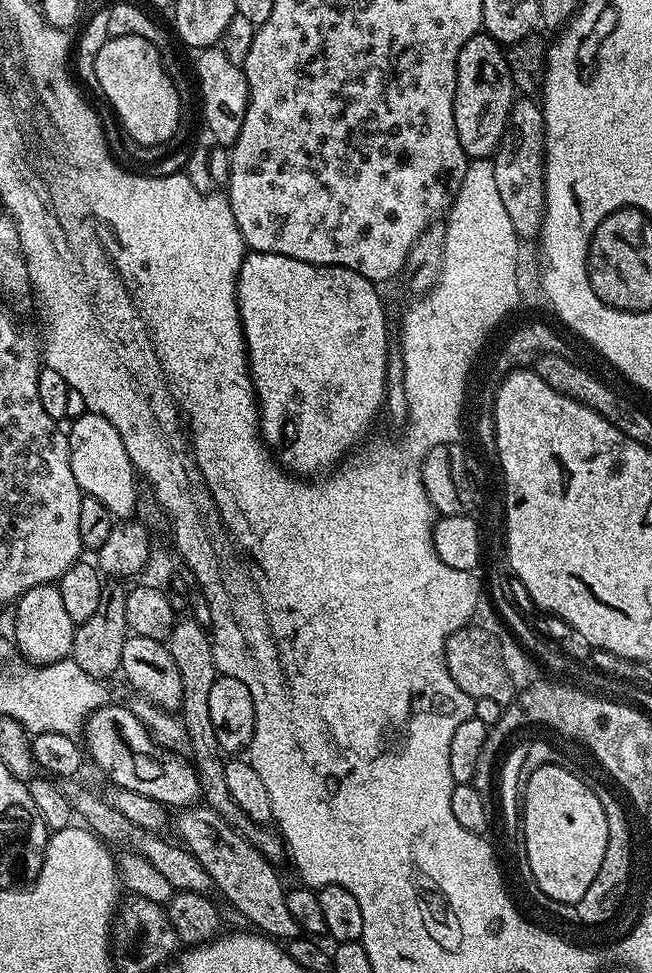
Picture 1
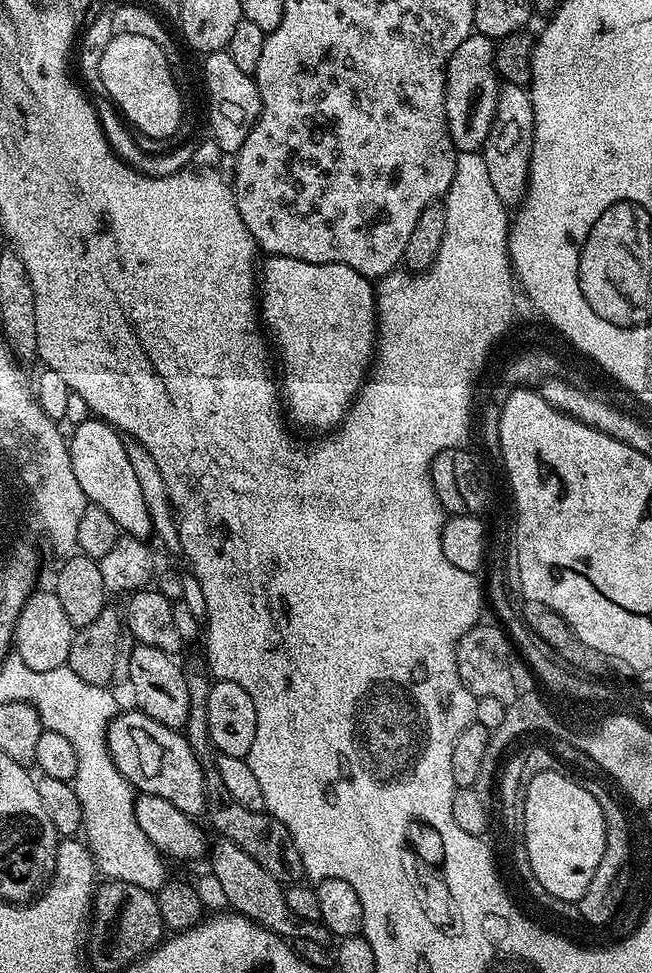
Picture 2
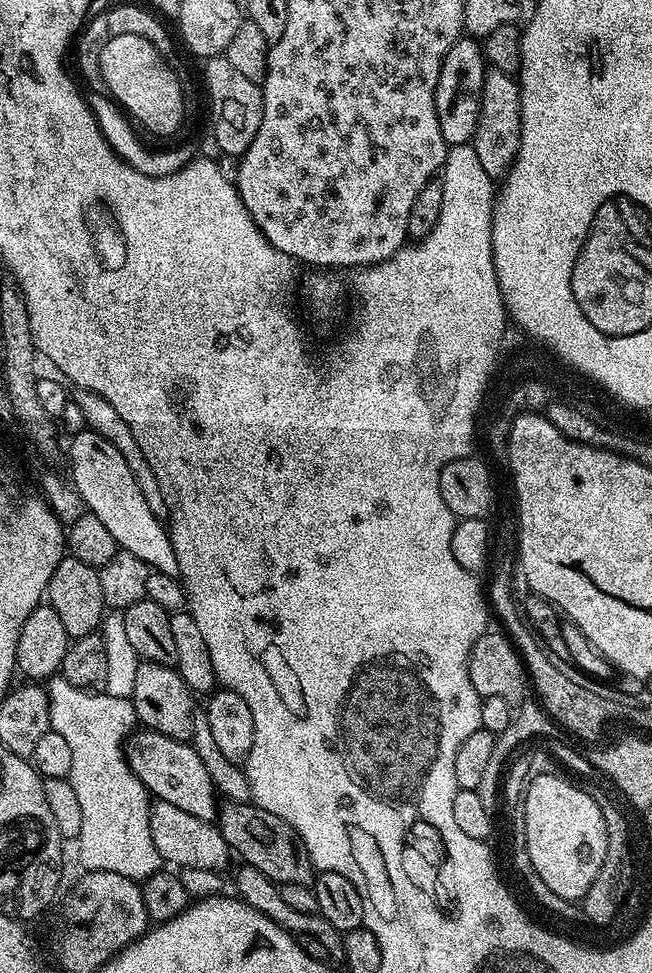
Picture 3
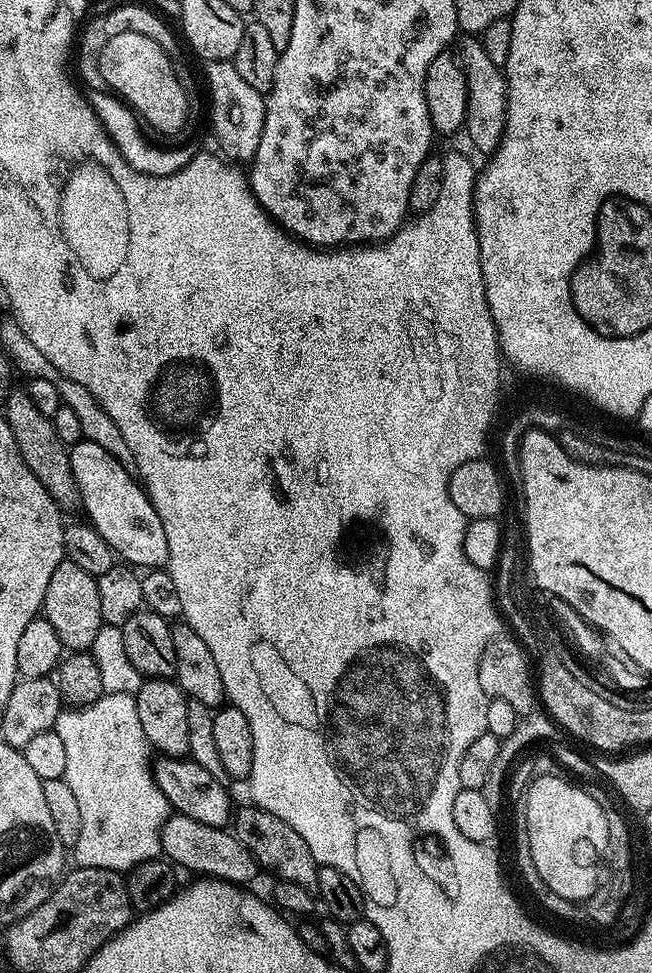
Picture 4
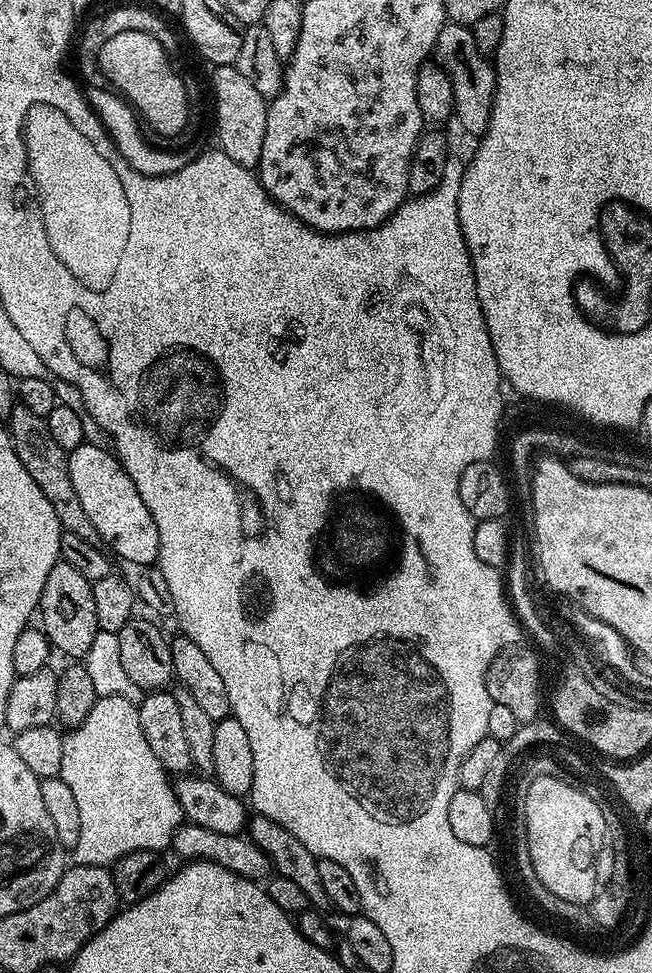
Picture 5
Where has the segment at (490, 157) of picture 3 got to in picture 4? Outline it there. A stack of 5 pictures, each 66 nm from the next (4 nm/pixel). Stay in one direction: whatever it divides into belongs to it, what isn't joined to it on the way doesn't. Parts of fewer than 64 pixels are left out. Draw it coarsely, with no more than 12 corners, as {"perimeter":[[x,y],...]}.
{"perimeter":[[475,35],[459,41],[468,83],[463,131],[495,152],[508,123],[501,65]]}

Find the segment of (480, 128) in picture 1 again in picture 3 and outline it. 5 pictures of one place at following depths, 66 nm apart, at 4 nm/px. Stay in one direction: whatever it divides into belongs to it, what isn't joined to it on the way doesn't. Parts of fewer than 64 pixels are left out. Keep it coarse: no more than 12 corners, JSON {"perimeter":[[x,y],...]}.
{"perimeter":[[458,39],[434,90],[450,146],[478,126],[485,71],[479,39]]}

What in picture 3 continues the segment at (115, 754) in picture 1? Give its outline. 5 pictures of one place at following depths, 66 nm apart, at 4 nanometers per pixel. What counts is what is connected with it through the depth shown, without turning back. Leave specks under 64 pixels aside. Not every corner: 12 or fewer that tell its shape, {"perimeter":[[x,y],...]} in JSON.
{"perimeter":[[144,728],[130,770],[156,800],[217,819],[216,787],[191,743]]}

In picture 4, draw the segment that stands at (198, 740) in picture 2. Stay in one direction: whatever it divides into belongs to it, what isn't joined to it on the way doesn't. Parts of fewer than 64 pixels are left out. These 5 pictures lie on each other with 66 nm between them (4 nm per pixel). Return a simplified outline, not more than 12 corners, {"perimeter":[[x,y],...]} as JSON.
{"perimeter":[[255,806],[231,831],[276,880],[315,889],[317,862],[298,830]]}

